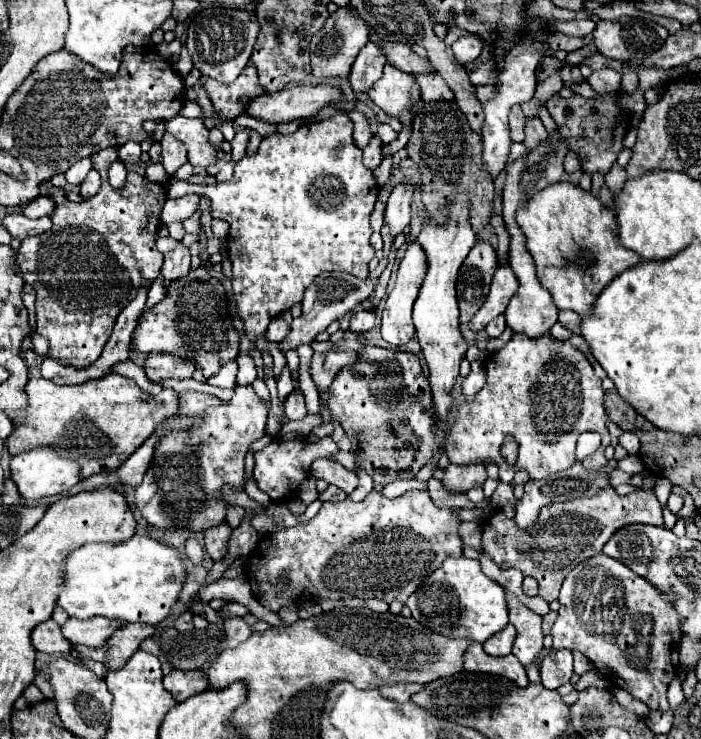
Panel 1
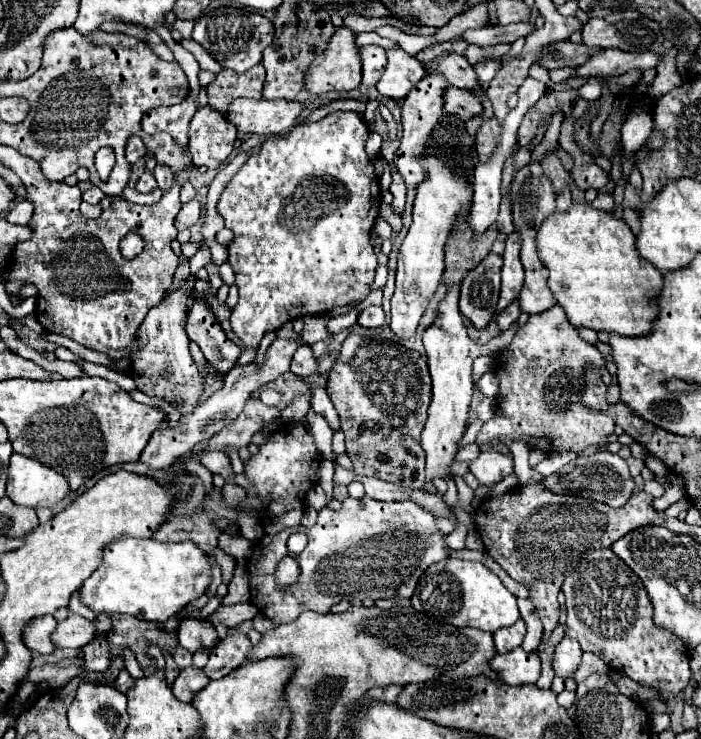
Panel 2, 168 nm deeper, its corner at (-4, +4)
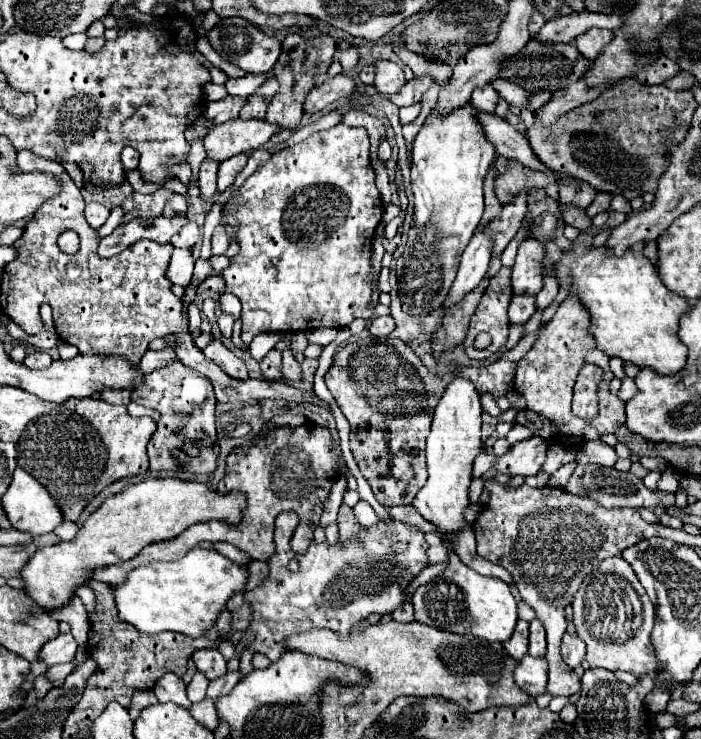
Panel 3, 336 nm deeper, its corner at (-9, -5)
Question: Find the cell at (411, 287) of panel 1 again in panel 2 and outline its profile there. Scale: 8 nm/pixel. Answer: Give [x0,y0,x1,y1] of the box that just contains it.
[391,155,473,339]

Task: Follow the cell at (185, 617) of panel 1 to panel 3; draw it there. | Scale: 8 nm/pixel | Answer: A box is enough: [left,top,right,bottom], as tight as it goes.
[192,648,226,680]

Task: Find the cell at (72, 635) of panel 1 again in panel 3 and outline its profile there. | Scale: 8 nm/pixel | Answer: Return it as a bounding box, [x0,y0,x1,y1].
[40,634,76,668]

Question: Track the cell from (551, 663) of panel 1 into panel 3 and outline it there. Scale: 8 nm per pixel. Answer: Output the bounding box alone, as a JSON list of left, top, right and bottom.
[562,634,586,668]

